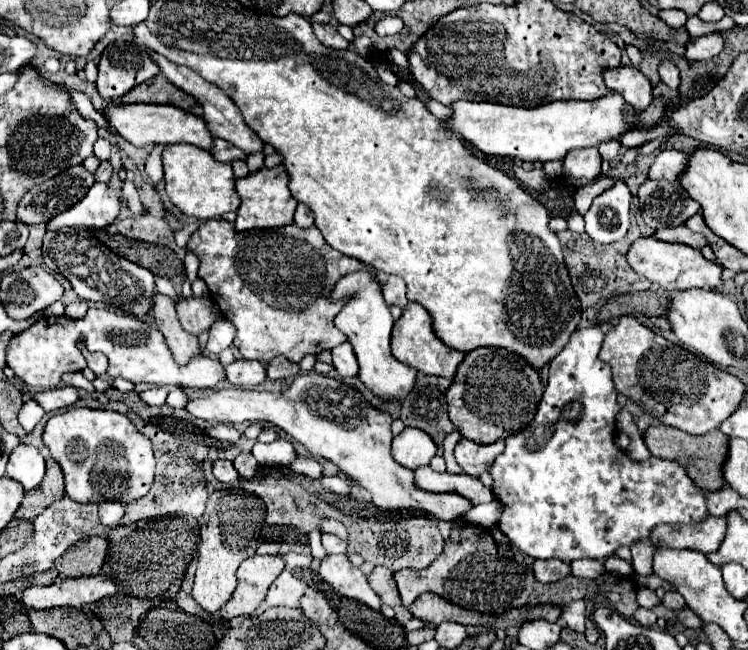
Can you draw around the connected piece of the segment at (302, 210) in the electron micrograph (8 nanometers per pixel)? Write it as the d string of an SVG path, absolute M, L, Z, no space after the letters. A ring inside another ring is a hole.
M298 203L296 215L294 215L294 223L296 223L298 227L302 227L302 229L306 229L306 227L312 227L312 225L314 225L314 215L312 215L312 211L310 211L310 207L308 207L308 205Z

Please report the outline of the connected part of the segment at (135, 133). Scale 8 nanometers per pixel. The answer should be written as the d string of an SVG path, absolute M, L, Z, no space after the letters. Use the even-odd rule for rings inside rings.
M114 103L106 111L106 119L116 129L126 141L134 143L136 147L144 147L148 143L162 143L162 145L172 145L172 143L190 143L200 149L210 149L212 147L212 133L208 131L206 123L202 117L196 117L188 111L176 109L172 105L124 105L124 103Z

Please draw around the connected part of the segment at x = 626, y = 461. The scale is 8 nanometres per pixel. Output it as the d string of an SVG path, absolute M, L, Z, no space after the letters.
M588 327L588 329L578 329L568 345L550 361L550 381L548 381L548 387L540 399L540 405L538 405L538 411L534 415L534 421L528 425L528 429L512 435L512 437L506 437L506 449L494 459L492 463L492 469L490 469L490 475L492 475L492 481L494 481L494 493L498 497L498 501L502 503L504 507L504 515L500 517L498 521L498 527L504 535L508 535L508 539L520 549L524 551L526 555L530 555L532 559L560 559L560 561L576 561L576 559L584 559L584 557L590 557L590 559L608 559L620 545L626 545L630 547L632 543L640 541L640 539L648 539L650 537L650 531L660 525L660 523L686 523L686 525L696 525L696 523L702 523L706 519L706 491L700 489L686 473L686 469L678 463L678 461L672 461L672 459L660 459L660 457L650 457L646 461L632 461L628 457L626 451L618 449L614 445L614 433L616 433L616 415L620 411L620 405L616 401L618 393L616 393L616 387L612 383L612 371L610 371L610 365L600 361L598 359L598 353L600 353L600 347L602 347L602 341L604 341L604 331L602 327Z

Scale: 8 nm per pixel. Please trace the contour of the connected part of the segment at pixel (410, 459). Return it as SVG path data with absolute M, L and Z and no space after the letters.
M406 427L400 435L392 439L392 457L406 469L418 469L428 465L436 455L436 443L418 429Z

